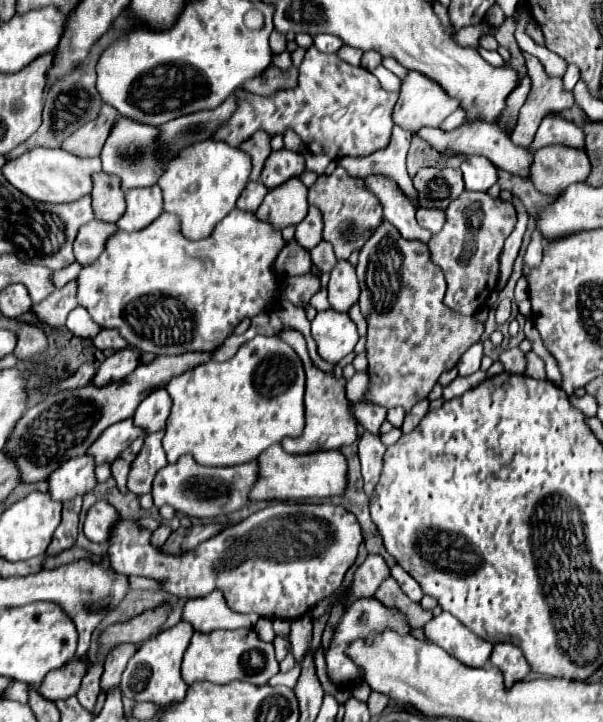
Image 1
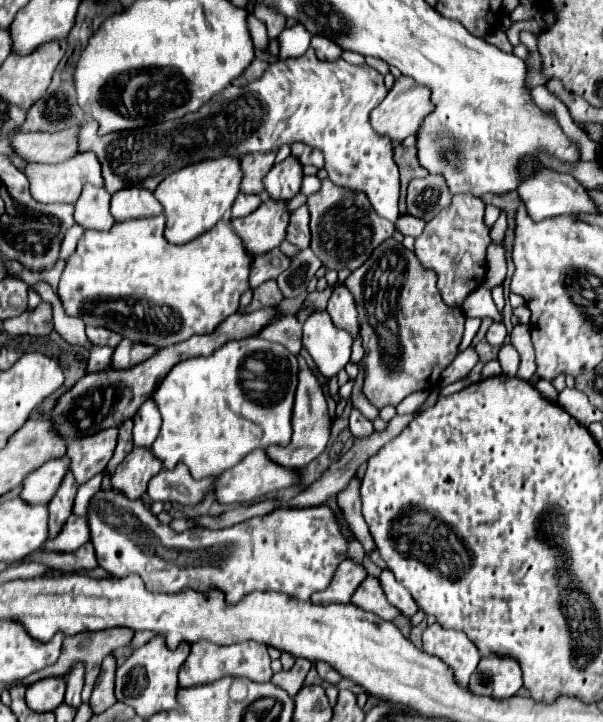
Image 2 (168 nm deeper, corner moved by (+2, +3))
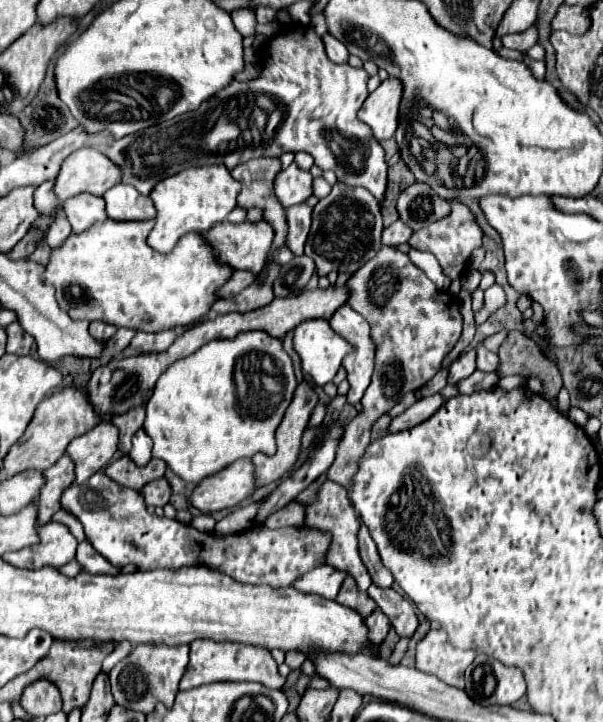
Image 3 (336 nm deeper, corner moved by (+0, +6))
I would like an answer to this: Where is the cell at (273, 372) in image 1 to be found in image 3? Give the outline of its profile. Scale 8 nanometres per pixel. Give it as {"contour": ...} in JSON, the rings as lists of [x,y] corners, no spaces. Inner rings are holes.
{"contour":[[[247,331],[239,333],[235,339],[211,341],[203,345],[199,353],[177,361],[163,373],[163,377],[159,377],[153,395],[145,405],[147,417],[143,423],[143,429],[153,439],[153,457],[163,459],[167,467],[183,481],[199,483],[203,477],[225,469],[237,459],[253,457],[255,453],[271,455],[277,449],[275,429],[293,399],[295,387],[297,377],[293,363],[291,357],[283,351],[281,339],[273,339],[263,331]],[[247,369],[257,369],[257,375],[249,377],[247,385],[243,387],[239,373],[247,373]]]}

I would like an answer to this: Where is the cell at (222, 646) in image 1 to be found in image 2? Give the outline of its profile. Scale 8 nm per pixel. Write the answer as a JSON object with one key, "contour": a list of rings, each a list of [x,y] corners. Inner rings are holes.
{"contour":[[[201,640],[201,644],[191,646],[189,658],[183,662],[179,670],[179,684],[181,686],[197,686],[197,684],[211,684],[225,676],[243,676],[253,682],[269,682],[273,676],[271,670],[271,658],[267,654],[265,644],[231,644],[229,648],[219,644],[207,644]]]}

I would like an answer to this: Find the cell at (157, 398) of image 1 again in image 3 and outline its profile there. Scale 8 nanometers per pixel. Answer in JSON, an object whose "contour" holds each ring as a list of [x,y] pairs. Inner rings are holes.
{"contour":[[[139,429],[137,433],[135,433],[135,437],[133,437],[133,447],[131,447],[131,451],[129,451],[129,457],[131,457],[131,461],[135,463],[135,465],[139,465],[139,467],[143,467],[143,465],[147,465],[149,463],[149,459],[151,459],[151,437],[147,437],[147,433],[143,431],[143,429]]]}

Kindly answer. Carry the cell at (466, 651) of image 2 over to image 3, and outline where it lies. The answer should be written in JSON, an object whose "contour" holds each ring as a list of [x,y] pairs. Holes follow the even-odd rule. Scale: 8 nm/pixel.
{"contour":[[[443,629],[429,631],[419,643],[415,651],[415,667],[423,673],[435,675],[451,687],[463,689],[463,673],[475,659],[475,651],[465,651],[447,639]]]}

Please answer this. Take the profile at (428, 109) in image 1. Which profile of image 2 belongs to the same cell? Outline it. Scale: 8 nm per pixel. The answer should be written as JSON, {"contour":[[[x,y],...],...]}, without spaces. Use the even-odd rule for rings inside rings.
{"contour":[[[401,76],[395,80],[387,98],[371,112],[371,126],[377,134],[401,142],[417,132],[429,112],[433,112],[429,88],[417,86],[413,78]]]}

